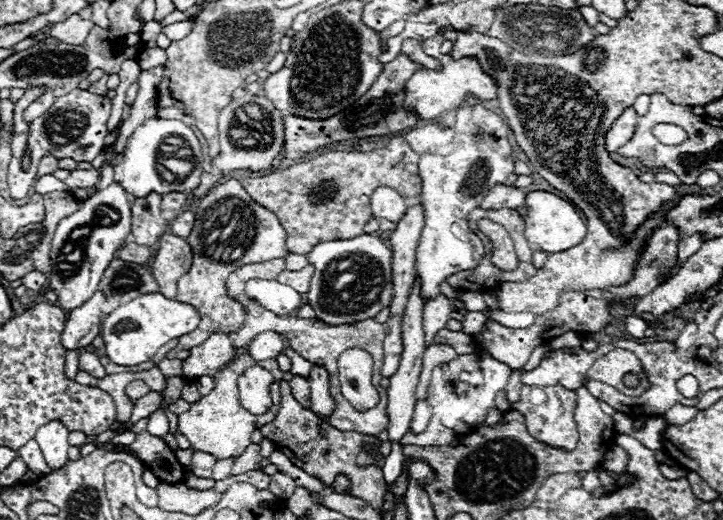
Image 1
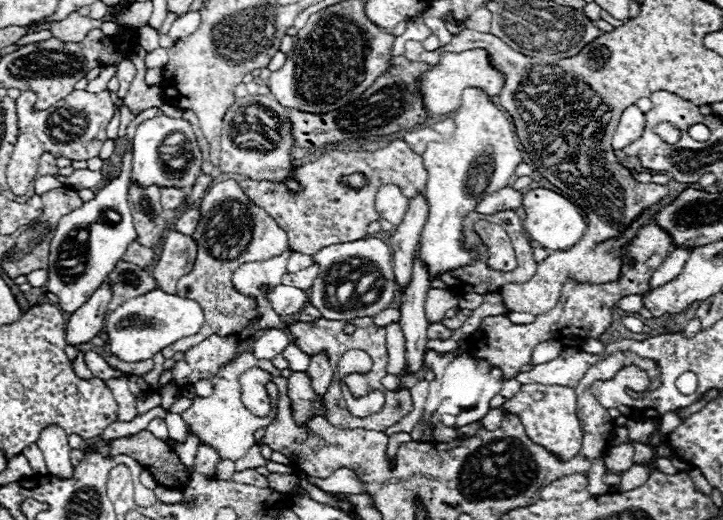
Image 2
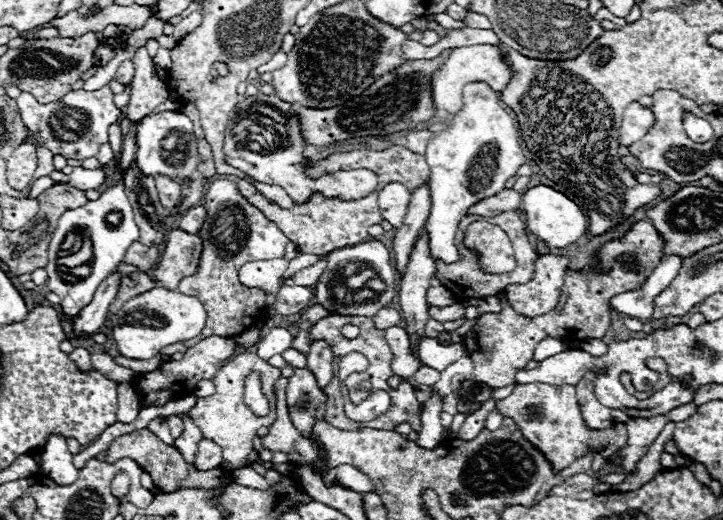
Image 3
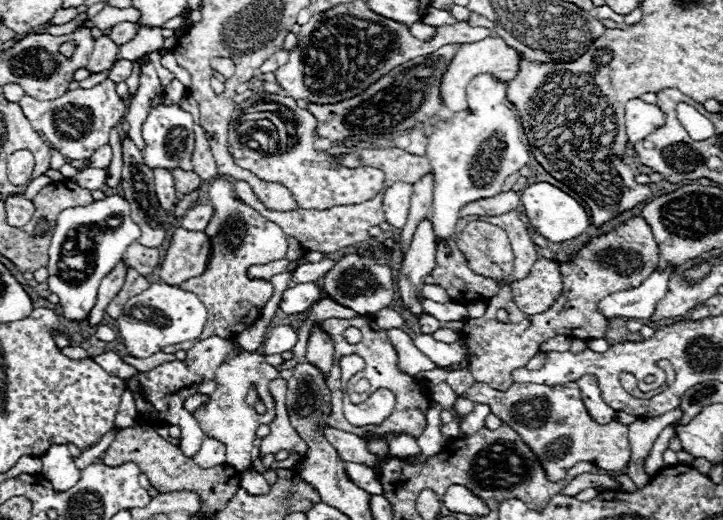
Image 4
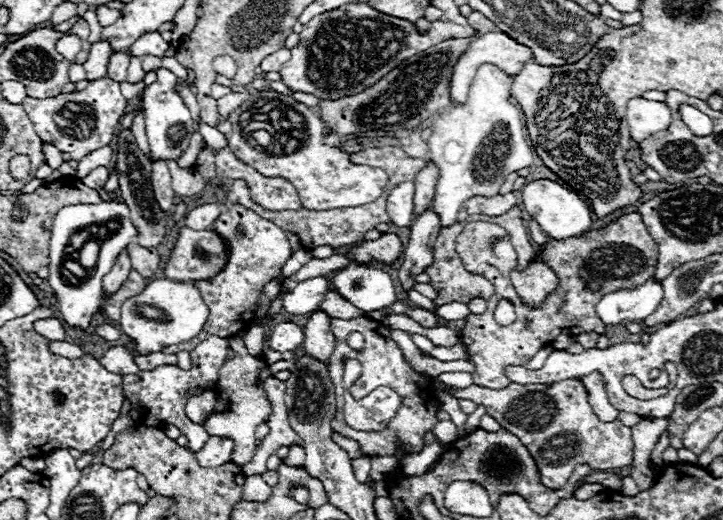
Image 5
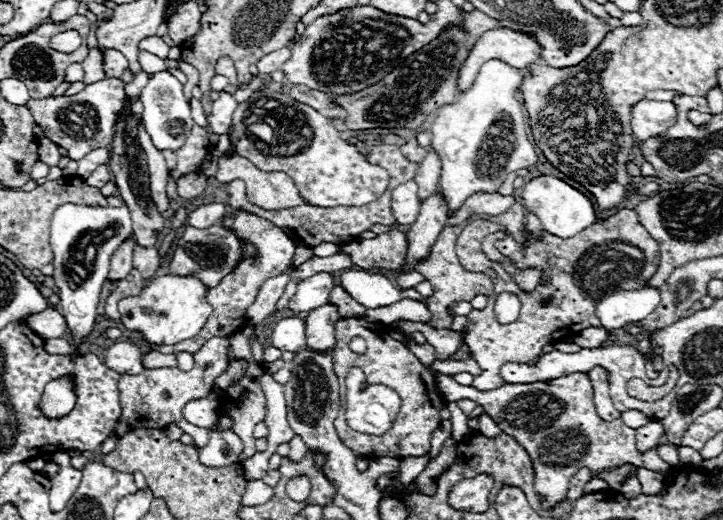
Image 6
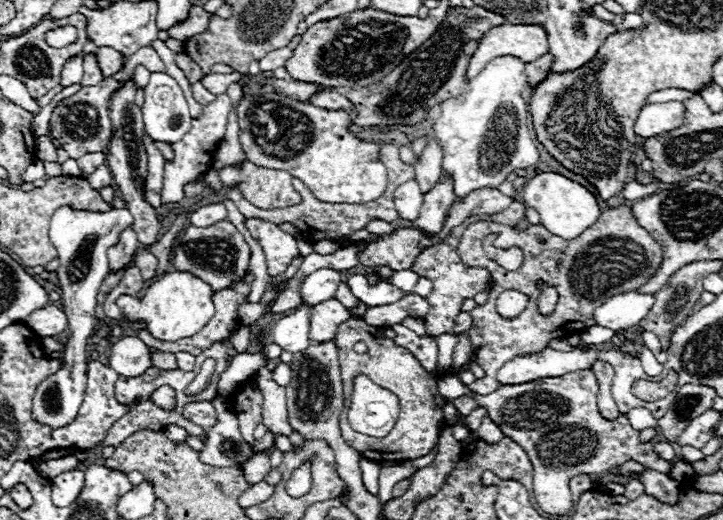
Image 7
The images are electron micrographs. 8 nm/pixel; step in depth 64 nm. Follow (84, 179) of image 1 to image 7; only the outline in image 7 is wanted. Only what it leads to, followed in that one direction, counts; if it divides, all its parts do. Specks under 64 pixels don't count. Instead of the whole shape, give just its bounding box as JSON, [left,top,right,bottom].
[88,166,114,190]

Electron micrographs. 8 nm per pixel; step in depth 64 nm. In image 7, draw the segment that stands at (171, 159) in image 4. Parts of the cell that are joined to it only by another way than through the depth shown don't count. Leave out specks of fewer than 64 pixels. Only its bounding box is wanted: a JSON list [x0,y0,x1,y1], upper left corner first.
[142,72,192,144]

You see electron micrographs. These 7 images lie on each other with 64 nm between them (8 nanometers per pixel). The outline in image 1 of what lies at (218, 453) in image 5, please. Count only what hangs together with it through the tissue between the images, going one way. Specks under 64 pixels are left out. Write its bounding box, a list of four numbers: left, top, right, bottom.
[190,452,216,478]

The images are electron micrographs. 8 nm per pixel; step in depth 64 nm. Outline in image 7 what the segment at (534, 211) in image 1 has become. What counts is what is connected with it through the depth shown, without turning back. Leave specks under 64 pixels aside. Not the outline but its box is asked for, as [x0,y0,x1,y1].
[522,172,600,240]

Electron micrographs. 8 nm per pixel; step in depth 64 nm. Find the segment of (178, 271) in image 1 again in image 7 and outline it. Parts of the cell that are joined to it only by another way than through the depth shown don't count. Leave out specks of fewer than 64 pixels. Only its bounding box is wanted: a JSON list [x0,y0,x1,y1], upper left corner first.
[172,220,250,290]

